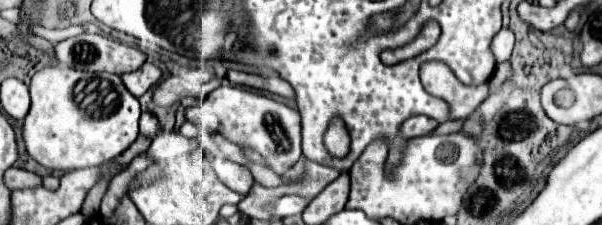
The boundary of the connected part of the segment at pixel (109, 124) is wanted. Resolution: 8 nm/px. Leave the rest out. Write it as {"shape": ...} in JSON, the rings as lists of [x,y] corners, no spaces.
{"shape":[[[47,66],[31,78],[31,110],[23,120],[23,142],[27,154],[43,168],[67,172],[101,166],[123,154],[139,134],[139,100],[133,98],[119,76],[105,74],[105,80],[109,80],[109,92],[105,94],[105,88],[101,88],[105,98],[101,100],[99,116],[89,116],[75,102],[73,88],[79,82],[77,78],[83,80],[87,74],[75,74],[73,68],[63,66]]]}

